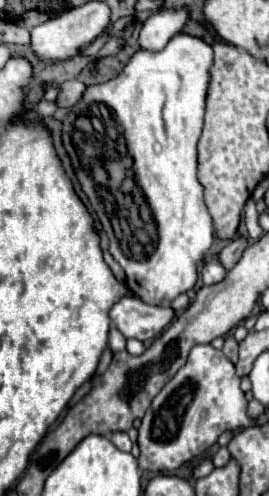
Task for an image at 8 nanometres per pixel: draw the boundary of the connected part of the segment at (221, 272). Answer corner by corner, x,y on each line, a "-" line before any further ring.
212,257
212,259
202,267
202,279
204,279
204,285
220,283
224,277
226,277
226,269
224,269
222,263
218,261
218,257

